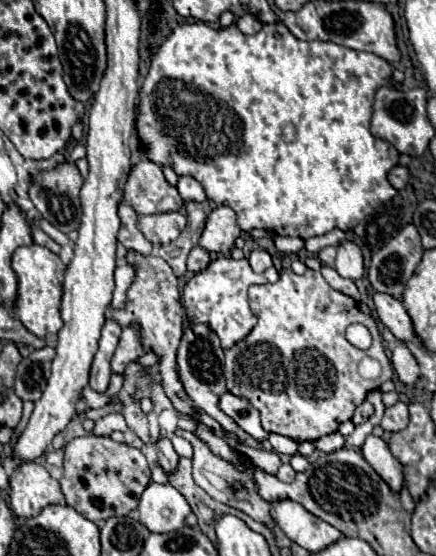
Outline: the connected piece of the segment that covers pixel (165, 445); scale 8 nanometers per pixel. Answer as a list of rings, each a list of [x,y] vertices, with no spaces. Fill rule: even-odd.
[[[160,439],[158,441],[158,449],[160,449],[160,453],[158,453],[158,465],[164,469],[166,475],[172,475],[176,471],[176,467],[178,467],[178,459],[180,457],[176,455],[170,439]]]

